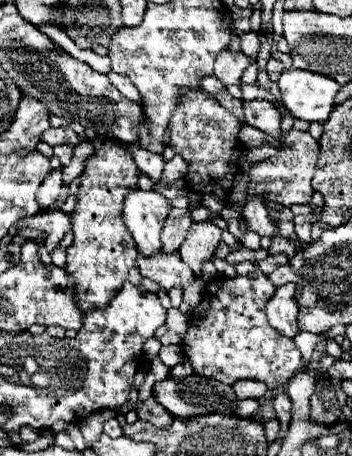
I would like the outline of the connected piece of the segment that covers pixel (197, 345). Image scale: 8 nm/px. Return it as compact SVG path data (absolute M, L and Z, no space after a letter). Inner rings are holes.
M254 267L246 275L236 275L232 279L216 277L208 285L202 301L194 309L192 317L188 319L188 331L182 339L182 353L186 361L190 361L196 375L214 379L226 385L234 385L240 379L256 379L256 381L266 383L268 389L280 389L300 371L302 361L300 361L300 351L296 349L294 341L280 335L274 327L270 327L266 319L264 309L266 309L268 299L274 295L274 291L276 287L272 287L270 281L266 281L266 275L258 267Z

